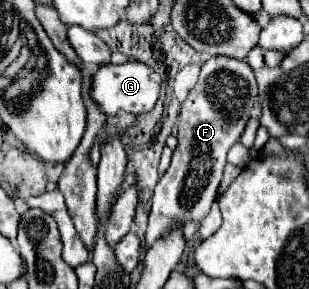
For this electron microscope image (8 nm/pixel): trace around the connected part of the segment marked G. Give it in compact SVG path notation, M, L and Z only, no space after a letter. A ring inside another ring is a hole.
M127 61L121 65L115 63L103 63L99 65L97 73L91 79L91 99L103 109L105 115L115 115L119 109L125 109L133 115L147 113L157 97L159 97L159 75L149 69L145 63L139 61Z

